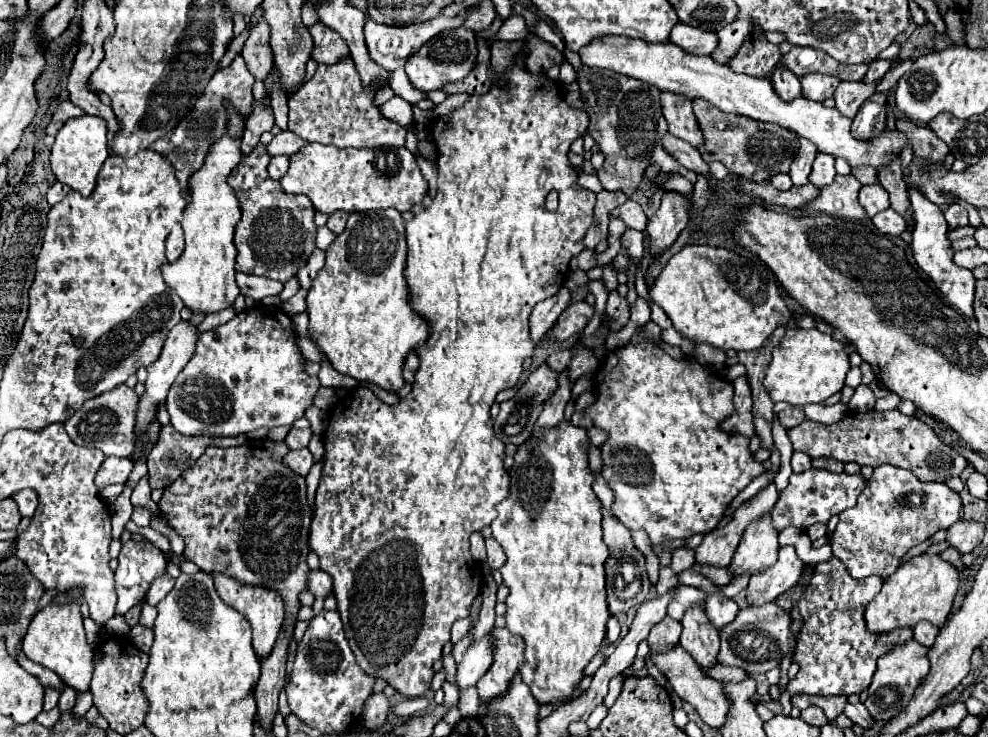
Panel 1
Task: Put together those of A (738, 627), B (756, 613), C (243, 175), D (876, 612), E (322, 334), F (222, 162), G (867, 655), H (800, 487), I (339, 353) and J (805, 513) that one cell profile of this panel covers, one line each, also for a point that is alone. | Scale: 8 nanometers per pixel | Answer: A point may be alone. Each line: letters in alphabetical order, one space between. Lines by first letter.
A B
C
D
E I
F
G
H J

